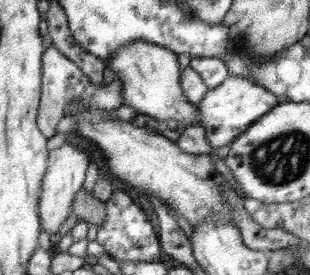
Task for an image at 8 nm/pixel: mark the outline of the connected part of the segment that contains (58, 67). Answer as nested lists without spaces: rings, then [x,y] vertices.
[[[53,44],[46,47],[44,62],[44,76],[41,87],[41,104],[38,109],[38,126],[50,138],[56,135],[56,125],[66,114],[71,105],[84,104],[84,108],[98,108],[103,110],[111,110],[124,105],[124,83],[120,83],[116,79],[108,86],[94,84],[88,78],[88,75],[81,70],[81,67],[62,54]]]

